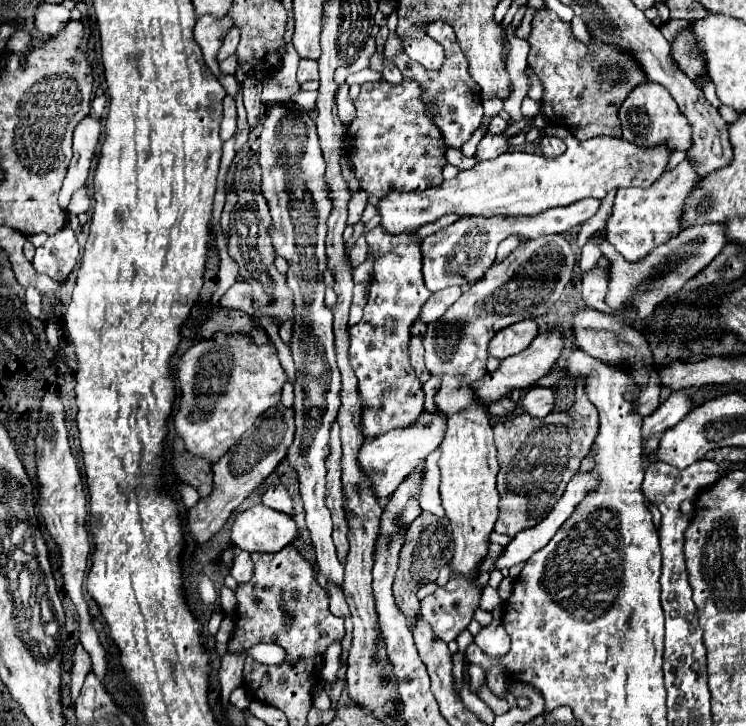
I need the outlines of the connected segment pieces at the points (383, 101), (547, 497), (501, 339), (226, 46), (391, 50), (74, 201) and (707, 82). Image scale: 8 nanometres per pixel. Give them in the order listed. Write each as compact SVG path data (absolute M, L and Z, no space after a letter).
M403 79L399 85L391 85L387 81L361 85L361 93L355 101L357 117L347 127L345 135L345 153L353 165L359 187L367 195L383 199L389 191L423 191L443 181L441 171L447 165L445 159L447 145L443 141L441 129L433 123L431 117L427 117L429 107L423 101L421 93L423 93L421 85L413 79Z
M577 387L575 417L571 413L549 413L537 419L523 413L495 425L495 447L501 467L497 475L497 489L501 495L499 519L495 523L497 533L513 537L523 529L535 527L549 515L553 505L561 499L569 479L579 471L583 457L591 451L597 427L597 409L581 387Z
M533 319L513 323L501 329L497 335L493 335L493 339L489 341L489 355L497 359L517 355L529 347L529 343L537 337L537 333L539 333L537 323Z
M231 27L229 29L229 33L225 35L225 41L223 41L223 47L219 49L219 55L217 55L217 59L219 61L223 61L225 57L229 57L229 55L233 55L235 53L235 49L237 49L237 45L239 45L239 31L237 31L237 27Z
M391 33L387 39L387 45L385 45L385 57L393 59L393 55L399 53L401 49L403 49L403 41L397 37L397 33Z
M83 187L72 196L67 208L69 213L75 215L86 213L92 207L93 200L88 196L87 191L87 187Z
M699 77L699 84L701 85L705 98L713 107L717 110L720 108L721 102L717 98L716 88L713 82L709 78L701 79Z

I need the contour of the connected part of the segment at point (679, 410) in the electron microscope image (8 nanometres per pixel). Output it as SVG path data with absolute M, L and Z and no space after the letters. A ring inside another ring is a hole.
M679 391L671 393L671 397L667 401L663 401L661 407L653 415L643 419L641 437L649 439L653 435L661 435L663 431L667 431L673 425L677 425L689 411L691 411L689 399L683 393L679 393Z

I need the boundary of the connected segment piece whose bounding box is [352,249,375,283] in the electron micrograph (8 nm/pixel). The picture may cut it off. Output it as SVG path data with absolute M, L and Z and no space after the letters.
M369 249L367 259L352 271L354 282L363 282L364 279L370 279L372 277L374 261L375 259L373 255L371 255L371 250Z

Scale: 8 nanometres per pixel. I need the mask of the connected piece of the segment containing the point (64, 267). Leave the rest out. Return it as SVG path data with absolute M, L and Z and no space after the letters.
M63 227L61 233L51 235L35 251L31 263L39 273L45 273L55 281L65 281L77 263L77 255L79 255L79 247L77 247L75 231Z

